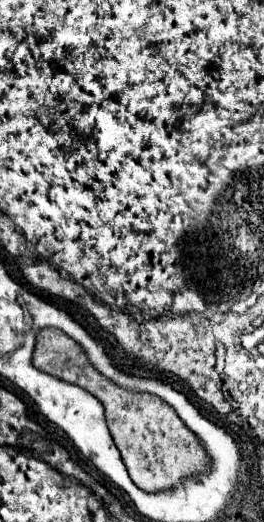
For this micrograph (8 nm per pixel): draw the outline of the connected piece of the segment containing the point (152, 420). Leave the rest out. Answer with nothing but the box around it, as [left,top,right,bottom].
[32,329,210,493]

